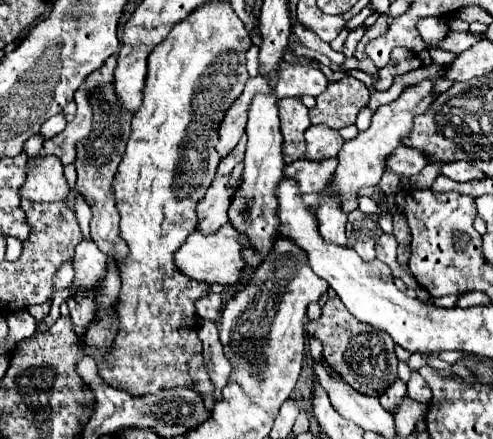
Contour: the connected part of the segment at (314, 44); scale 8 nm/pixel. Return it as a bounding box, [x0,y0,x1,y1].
[294,20,332,56]

